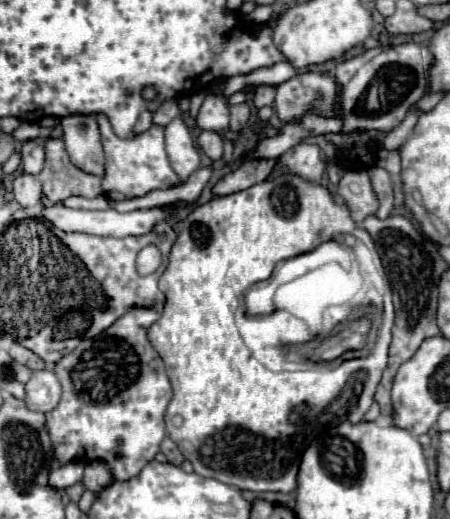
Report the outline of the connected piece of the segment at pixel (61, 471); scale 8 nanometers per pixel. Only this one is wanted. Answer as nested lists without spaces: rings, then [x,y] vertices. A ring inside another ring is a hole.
[[[71,462],[65,466],[59,466],[57,470],[51,470],[49,474],[49,484],[53,488],[63,490],[67,486],[73,486],[83,478],[83,464],[81,462]]]

